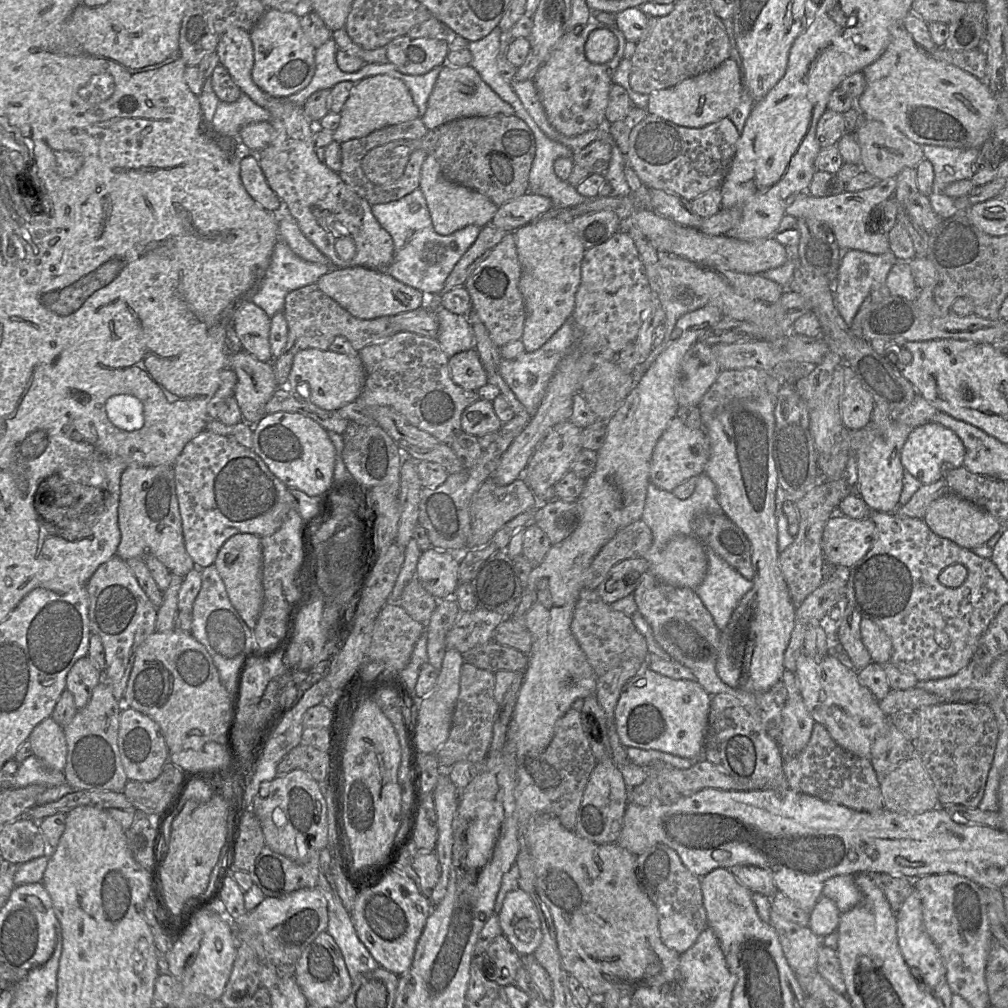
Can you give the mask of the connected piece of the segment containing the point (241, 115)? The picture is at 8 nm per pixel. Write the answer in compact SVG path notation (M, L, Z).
M242 92L233 103L219 101L211 126L223 136L238 139L239 132L245 125L269 120L270 113Z

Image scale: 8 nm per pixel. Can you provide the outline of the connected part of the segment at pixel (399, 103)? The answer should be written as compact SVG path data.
M388 75L364 78L354 84L340 112L340 122L333 131L333 140L342 143L354 138L367 136L375 130L413 120L419 111L409 89L403 81Z

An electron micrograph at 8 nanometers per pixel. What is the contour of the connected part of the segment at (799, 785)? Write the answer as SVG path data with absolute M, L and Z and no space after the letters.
M814 724L810 740L800 753L783 759L783 772L787 787L796 792L857 811L874 812L885 808L871 760L840 747L822 724Z

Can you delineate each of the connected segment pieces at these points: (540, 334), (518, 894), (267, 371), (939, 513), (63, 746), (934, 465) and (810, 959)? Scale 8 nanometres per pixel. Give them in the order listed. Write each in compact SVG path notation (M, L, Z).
M539 217L535 221L518 228L514 234L521 267L519 289L523 296L526 315L521 340L525 351L533 352L542 347L572 315L575 295L581 280L581 262L586 249L571 227L570 221L557 218Z
M522 888L510 892L498 914L502 934L521 956L533 956L543 934L532 897Z
M245 350L230 354L229 368L237 375L234 397L243 420L254 426L264 415L265 405L278 385L270 362L261 362Z
M951 492L933 501L923 520L936 535L969 550L986 544L1002 527L1002 523L989 512Z
M51 717L37 724L28 740L33 755L49 769L63 771L67 759L67 744L63 728Z
M927 422L914 427L901 450L901 464L912 476L922 484L934 483L954 468L963 465L965 447L961 439L951 429L936 422Z
M771 907L769 924L775 929L783 954L795 975L817 971L818 952L822 946L809 926L801 926L782 917Z

